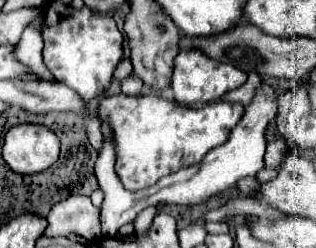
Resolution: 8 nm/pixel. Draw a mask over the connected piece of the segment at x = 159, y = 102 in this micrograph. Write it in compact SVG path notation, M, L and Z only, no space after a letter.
M124 93L102 97L98 105L98 119L106 121L112 129L112 141L116 149L116 175L128 191L140 191L162 177L196 165L204 155L226 143L230 129L238 123L244 113L244 105L216 101L200 109L180 107L174 101L156 95L128 97Z

